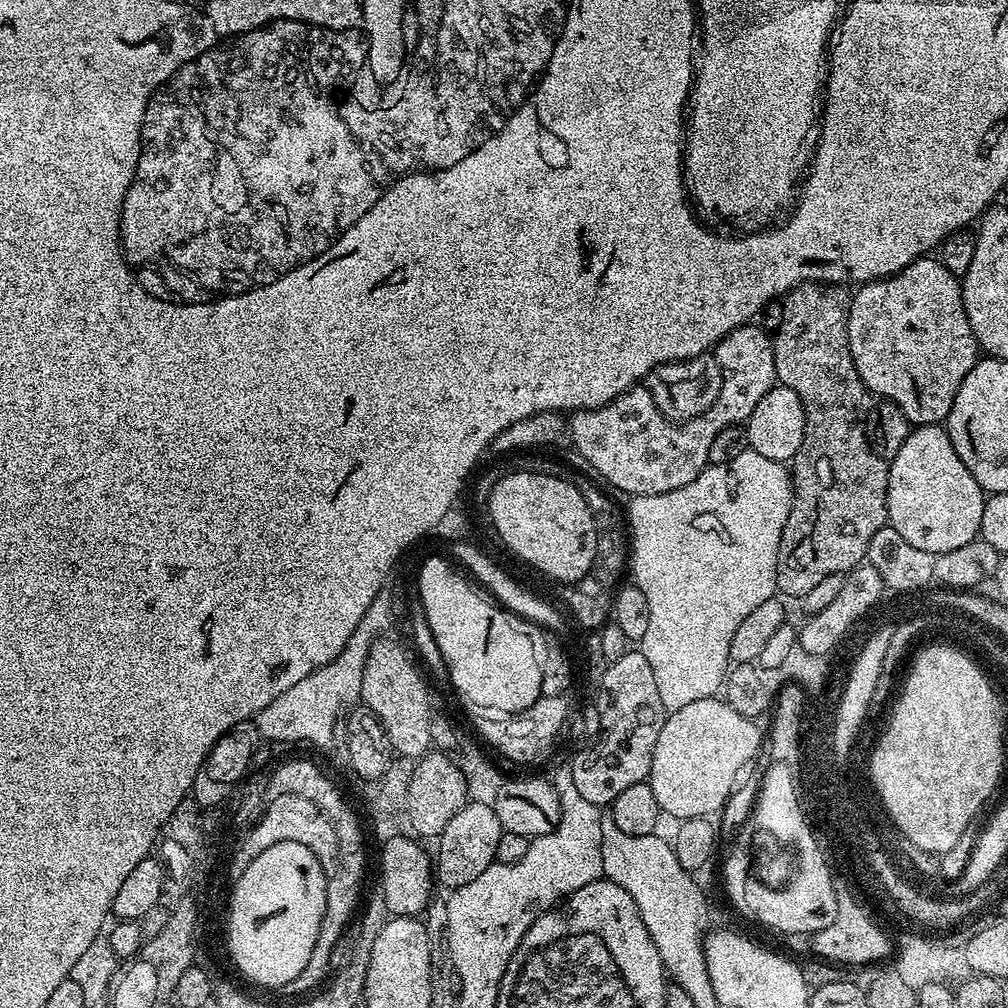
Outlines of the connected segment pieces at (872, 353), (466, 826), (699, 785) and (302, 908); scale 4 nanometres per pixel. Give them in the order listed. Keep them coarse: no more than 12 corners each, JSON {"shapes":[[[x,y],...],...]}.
{"shapes":[[[938,258],[861,284],[854,366],[943,425],[978,345]],[[491,803],[465,804],[440,831],[434,876],[444,890],[495,861],[502,831]],[[724,698],[669,711],[646,783],[711,817],[760,748]],[[278,842],[231,885],[226,952],[252,986],[306,970],[321,862]]]}

